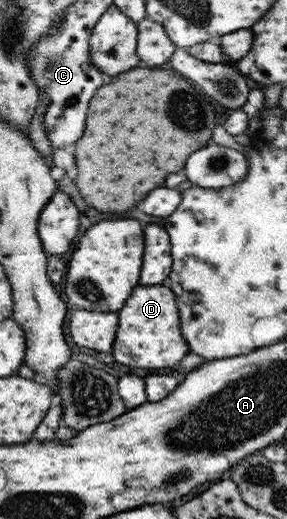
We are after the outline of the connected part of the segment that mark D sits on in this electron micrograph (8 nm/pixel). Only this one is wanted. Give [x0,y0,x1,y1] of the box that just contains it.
[111,284,190,370]

